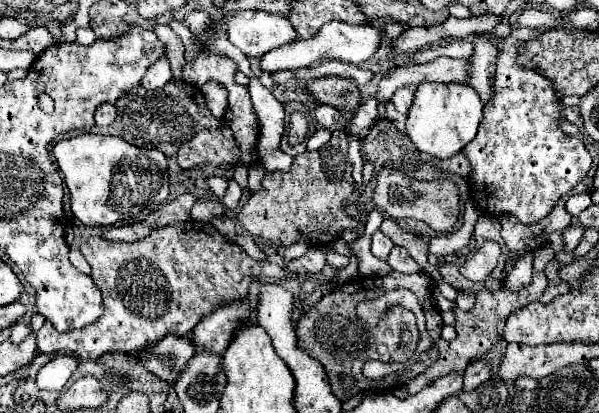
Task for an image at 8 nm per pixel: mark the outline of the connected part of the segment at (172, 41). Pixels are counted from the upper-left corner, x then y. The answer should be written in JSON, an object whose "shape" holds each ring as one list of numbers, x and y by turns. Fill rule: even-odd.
{"shape":[[157,25,155,27,155,33,159,37,159,41,165,45,167,53,165,57,171,61,171,69,173,69,173,75,175,77,181,77,181,67,185,65,185,57,183,57,183,43,179,39,179,35,167,27,167,25]]}

